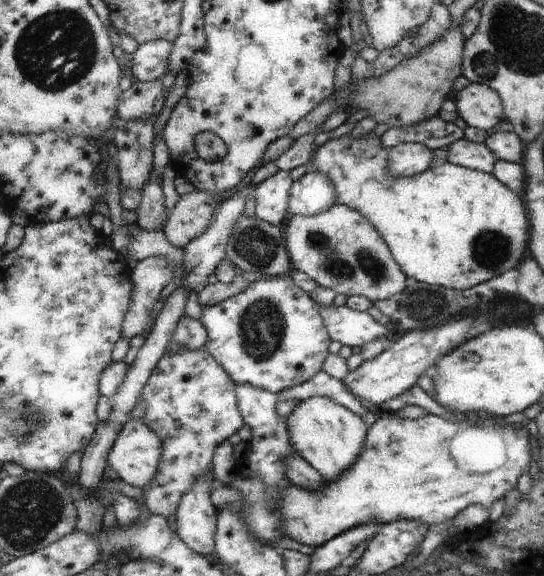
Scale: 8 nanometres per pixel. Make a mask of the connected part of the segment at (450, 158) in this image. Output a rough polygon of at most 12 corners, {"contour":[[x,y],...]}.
{"contour":[[465,138],[443,147],[445,162],[491,174],[497,160]]}

